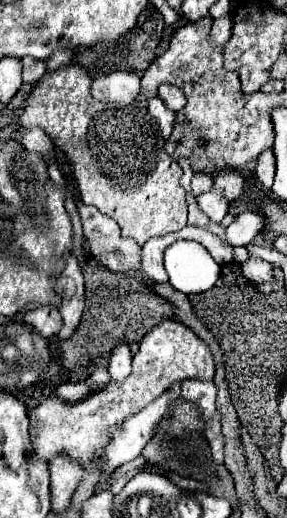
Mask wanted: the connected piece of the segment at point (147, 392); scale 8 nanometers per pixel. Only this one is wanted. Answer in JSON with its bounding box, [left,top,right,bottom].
[29,319,215,469]

